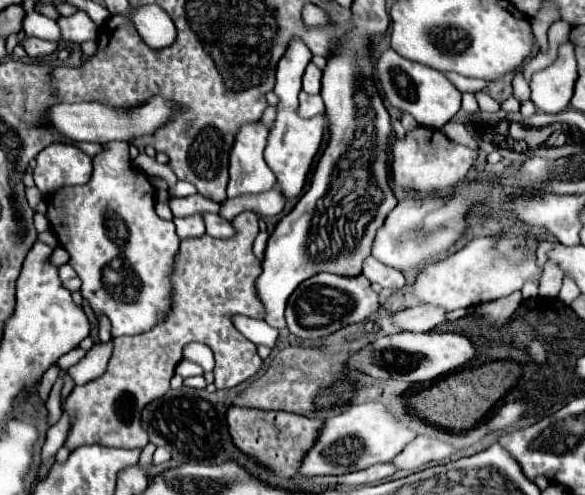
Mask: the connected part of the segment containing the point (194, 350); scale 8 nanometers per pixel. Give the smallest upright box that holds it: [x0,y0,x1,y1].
[183,343,215,371]

